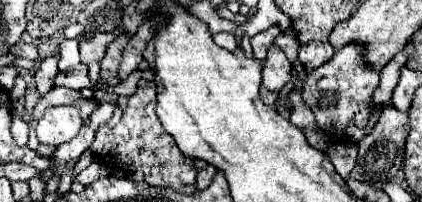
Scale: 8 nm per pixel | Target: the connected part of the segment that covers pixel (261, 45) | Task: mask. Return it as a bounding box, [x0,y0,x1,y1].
[251,27,281,61]

